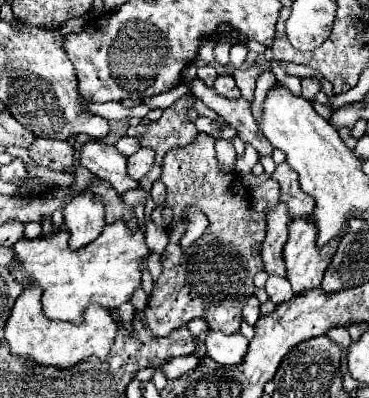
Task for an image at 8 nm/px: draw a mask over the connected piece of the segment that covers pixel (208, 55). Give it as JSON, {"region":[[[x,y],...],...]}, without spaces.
{"region":[[[210,38],[204,39],[199,48],[198,56],[200,59],[205,61],[207,65],[214,67],[218,72],[218,75],[224,75],[225,67],[220,65],[214,58],[213,55],[214,46],[215,42],[212,39]]]}

